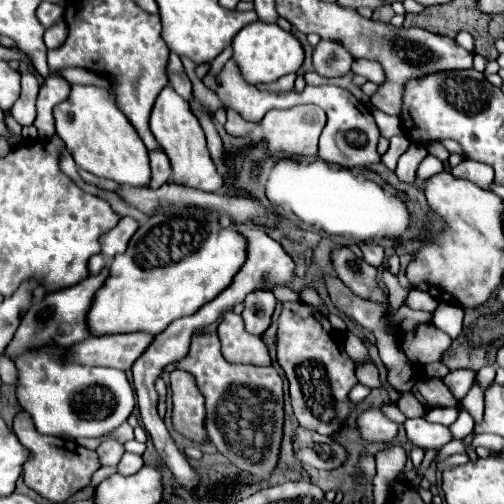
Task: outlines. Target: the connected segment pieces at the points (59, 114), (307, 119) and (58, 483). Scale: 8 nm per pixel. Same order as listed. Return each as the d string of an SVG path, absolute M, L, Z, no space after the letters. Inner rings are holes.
M74 84L70 96L54 108L54 120L56 134L64 140L78 168L116 180L118 184L146 186L150 182L148 150L130 120L122 116L110 88Z
M294 106L290 110L270 110L260 126L262 126L262 136L268 142L268 150L274 154L284 152L284 156L310 156L316 158L318 156L318 138L320 132L326 124L326 114L322 112L322 108L318 106Z
M26 412L16 414L12 428L18 440L32 452L32 458L24 464L24 476L22 476L24 484L52 502L66 502L78 490L86 488L90 484L92 474L100 468L98 454L94 450L88 450L68 438L38 434L38 430L34 428L34 422Z

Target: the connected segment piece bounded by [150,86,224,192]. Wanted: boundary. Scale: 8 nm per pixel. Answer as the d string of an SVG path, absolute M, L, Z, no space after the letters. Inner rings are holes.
M166 86L158 94L156 104L152 108L152 116L150 116L150 130L172 162L172 180L174 182L178 182L182 186L190 186L190 188L200 188L204 192L218 192L222 188L224 180L216 172L216 166L208 154L206 138L198 124L198 118L190 112L188 102L182 96L178 96L172 86Z

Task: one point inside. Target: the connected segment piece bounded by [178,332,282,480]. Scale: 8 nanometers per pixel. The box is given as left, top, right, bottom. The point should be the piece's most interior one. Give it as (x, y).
(229, 389)

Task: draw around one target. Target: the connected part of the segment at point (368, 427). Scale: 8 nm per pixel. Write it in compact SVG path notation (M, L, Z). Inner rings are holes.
M370 408L368 412L360 414L358 426L362 438L368 442L392 442L392 438L398 434L398 424L386 418L378 408Z

